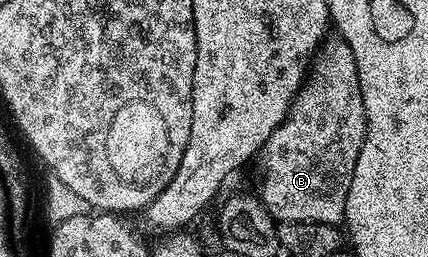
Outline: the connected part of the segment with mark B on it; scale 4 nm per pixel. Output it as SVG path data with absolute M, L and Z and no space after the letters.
M340 35L330 36L322 41L321 48L313 58L311 72L294 97L285 122L274 131L271 139L267 139L259 154L262 177L259 196L274 221L340 226L345 219L347 191L351 187L351 175L365 142L366 131L367 115L363 107L363 91L359 87L355 55L351 55L351 47L347 47Z

